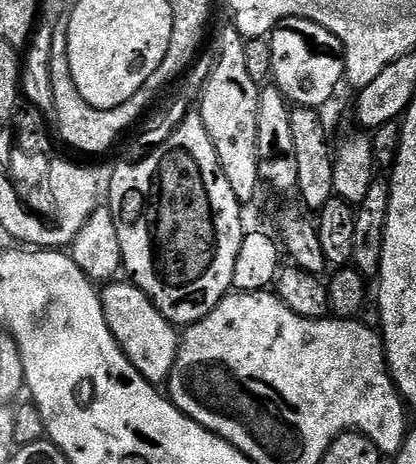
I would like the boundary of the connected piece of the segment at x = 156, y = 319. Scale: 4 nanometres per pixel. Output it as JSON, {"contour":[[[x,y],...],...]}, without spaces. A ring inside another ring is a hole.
{"contour":[[[114,280],[100,291],[103,316],[107,320],[107,328],[121,345],[122,352],[131,360],[131,364],[149,382],[165,384],[169,381],[169,373],[177,359],[179,330],[173,323],[160,314],[152,300],[132,281]]]}

